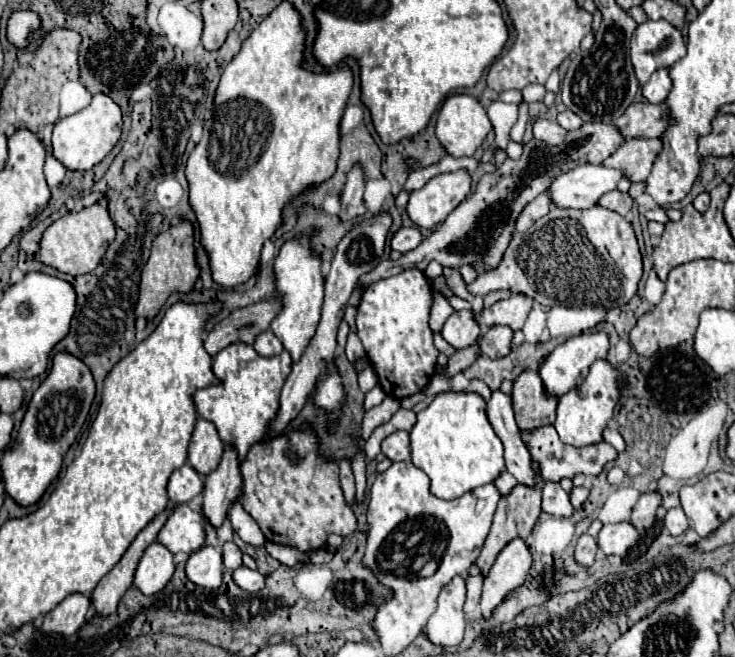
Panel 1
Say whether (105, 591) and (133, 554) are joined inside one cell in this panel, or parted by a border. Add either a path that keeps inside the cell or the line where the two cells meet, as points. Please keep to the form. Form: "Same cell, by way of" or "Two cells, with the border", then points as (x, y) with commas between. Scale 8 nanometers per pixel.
Same cell, by way of (118, 582)

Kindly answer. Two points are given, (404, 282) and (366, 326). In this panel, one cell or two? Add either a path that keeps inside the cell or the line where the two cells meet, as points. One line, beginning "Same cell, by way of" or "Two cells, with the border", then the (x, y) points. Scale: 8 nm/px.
Same cell, by way of (389, 313), (379, 316)

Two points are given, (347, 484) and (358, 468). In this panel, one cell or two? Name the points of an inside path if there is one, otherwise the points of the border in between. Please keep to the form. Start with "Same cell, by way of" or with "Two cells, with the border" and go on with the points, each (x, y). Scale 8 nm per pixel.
Two cells, with the border (352, 462), (352, 472), (354, 475), (356, 485), (356, 498)

